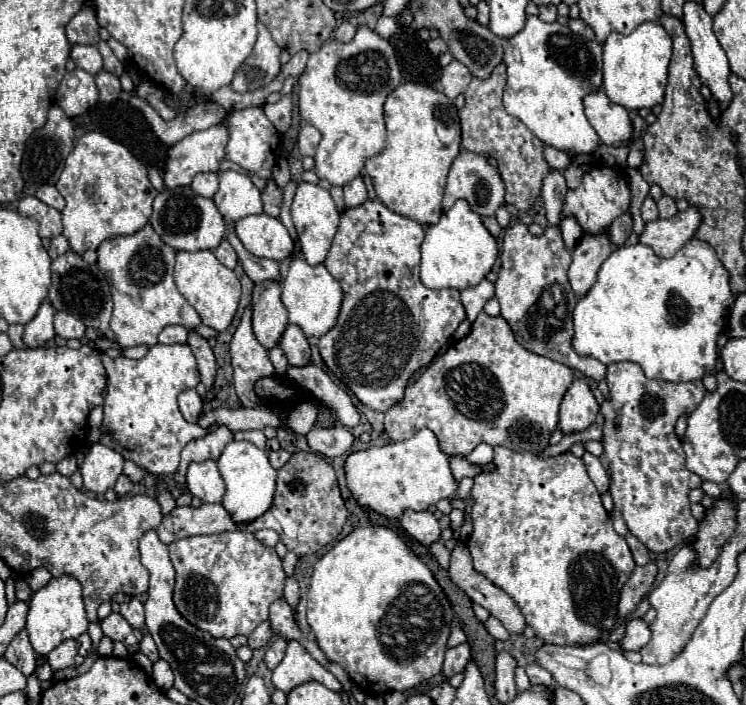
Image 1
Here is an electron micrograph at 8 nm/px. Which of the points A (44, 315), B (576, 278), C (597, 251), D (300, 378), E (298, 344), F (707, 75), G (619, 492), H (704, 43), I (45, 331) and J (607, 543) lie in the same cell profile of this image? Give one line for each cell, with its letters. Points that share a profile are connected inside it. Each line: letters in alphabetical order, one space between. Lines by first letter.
A I
B C
D
E
F H
G
J

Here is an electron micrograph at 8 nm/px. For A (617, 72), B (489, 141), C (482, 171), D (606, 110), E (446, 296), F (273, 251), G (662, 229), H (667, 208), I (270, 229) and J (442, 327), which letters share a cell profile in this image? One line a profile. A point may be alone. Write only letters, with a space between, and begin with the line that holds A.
A
B
C
D
E J
F I
G
H

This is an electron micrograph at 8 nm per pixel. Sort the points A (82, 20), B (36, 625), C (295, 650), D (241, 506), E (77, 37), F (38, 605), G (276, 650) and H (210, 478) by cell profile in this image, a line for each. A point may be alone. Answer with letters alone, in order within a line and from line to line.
A E
B F
C
D
G
H

